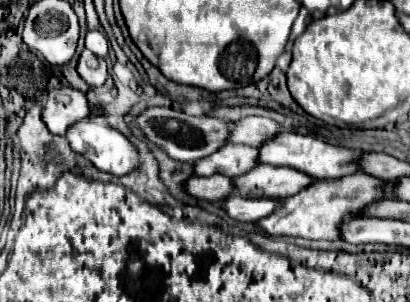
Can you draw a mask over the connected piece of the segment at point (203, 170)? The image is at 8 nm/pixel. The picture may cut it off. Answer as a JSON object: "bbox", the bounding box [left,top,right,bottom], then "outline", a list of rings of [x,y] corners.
{"bbox":[193,144,257,176],"outline":[[[225,144],[213,152],[213,156],[205,156],[205,160],[197,160],[193,164],[193,174],[197,176],[239,176],[241,172],[251,170],[257,162],[257,148],[245,144]]]}

